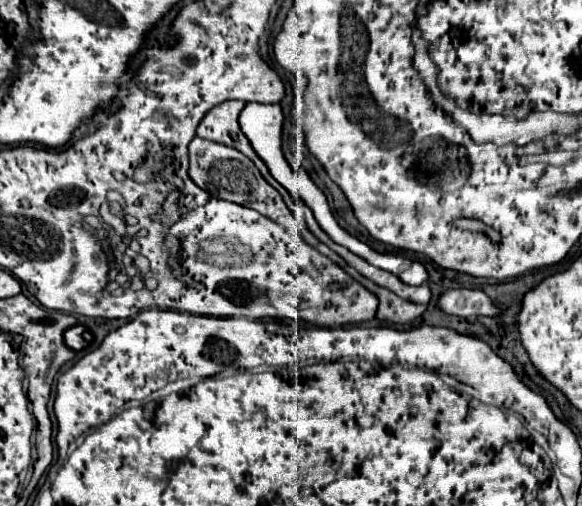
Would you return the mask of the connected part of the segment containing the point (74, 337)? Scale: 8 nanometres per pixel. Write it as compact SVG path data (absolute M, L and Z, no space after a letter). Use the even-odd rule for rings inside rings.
M77 324L77 326L73 326L73 328L67 328L67 330L65 330L65 344L67 344L69 348L73 348L73 350L85 348L89 342L85 340L83 330L85 330L85 328L83 328L81 324Z

